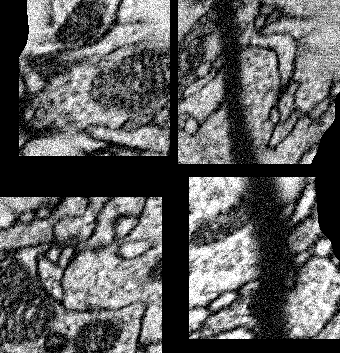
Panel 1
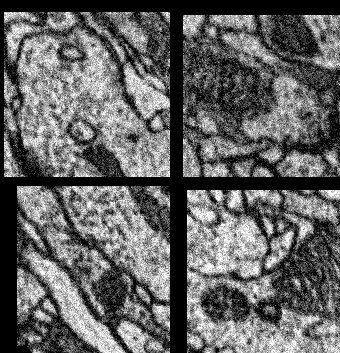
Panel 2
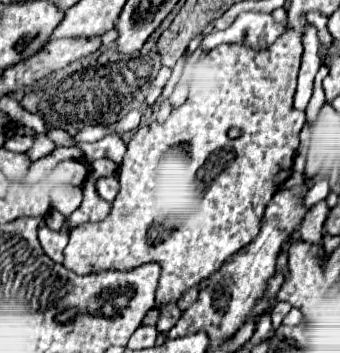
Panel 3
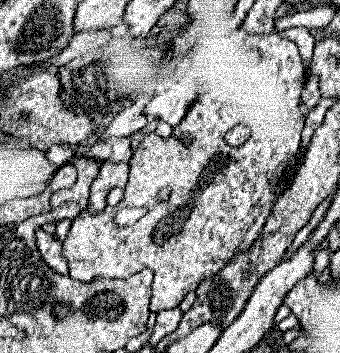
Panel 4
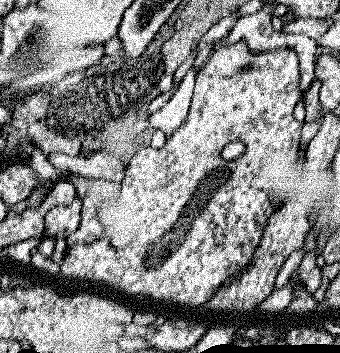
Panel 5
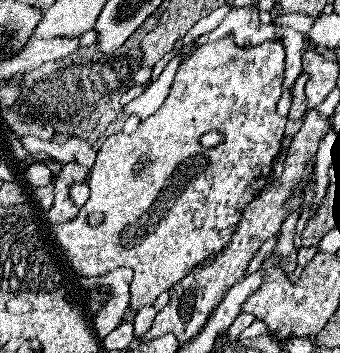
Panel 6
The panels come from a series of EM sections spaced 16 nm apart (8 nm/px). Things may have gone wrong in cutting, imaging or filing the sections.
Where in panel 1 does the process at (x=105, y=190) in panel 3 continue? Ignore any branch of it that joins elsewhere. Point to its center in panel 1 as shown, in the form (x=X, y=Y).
(x=126, y=224)

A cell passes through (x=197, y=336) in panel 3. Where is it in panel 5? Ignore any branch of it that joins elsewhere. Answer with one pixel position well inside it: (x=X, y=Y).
(x=184, y=331)

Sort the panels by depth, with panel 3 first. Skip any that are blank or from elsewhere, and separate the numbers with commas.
3, 6, 5, 1, 2, 4

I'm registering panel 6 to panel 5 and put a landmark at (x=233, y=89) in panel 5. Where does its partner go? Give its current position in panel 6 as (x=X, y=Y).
(x=217, y=80)

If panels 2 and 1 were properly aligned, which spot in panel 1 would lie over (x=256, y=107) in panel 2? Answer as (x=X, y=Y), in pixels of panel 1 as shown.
(x=114, y=96)

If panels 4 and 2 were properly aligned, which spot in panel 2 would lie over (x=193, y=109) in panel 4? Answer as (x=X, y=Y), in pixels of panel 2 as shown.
(x=126, y=105)

